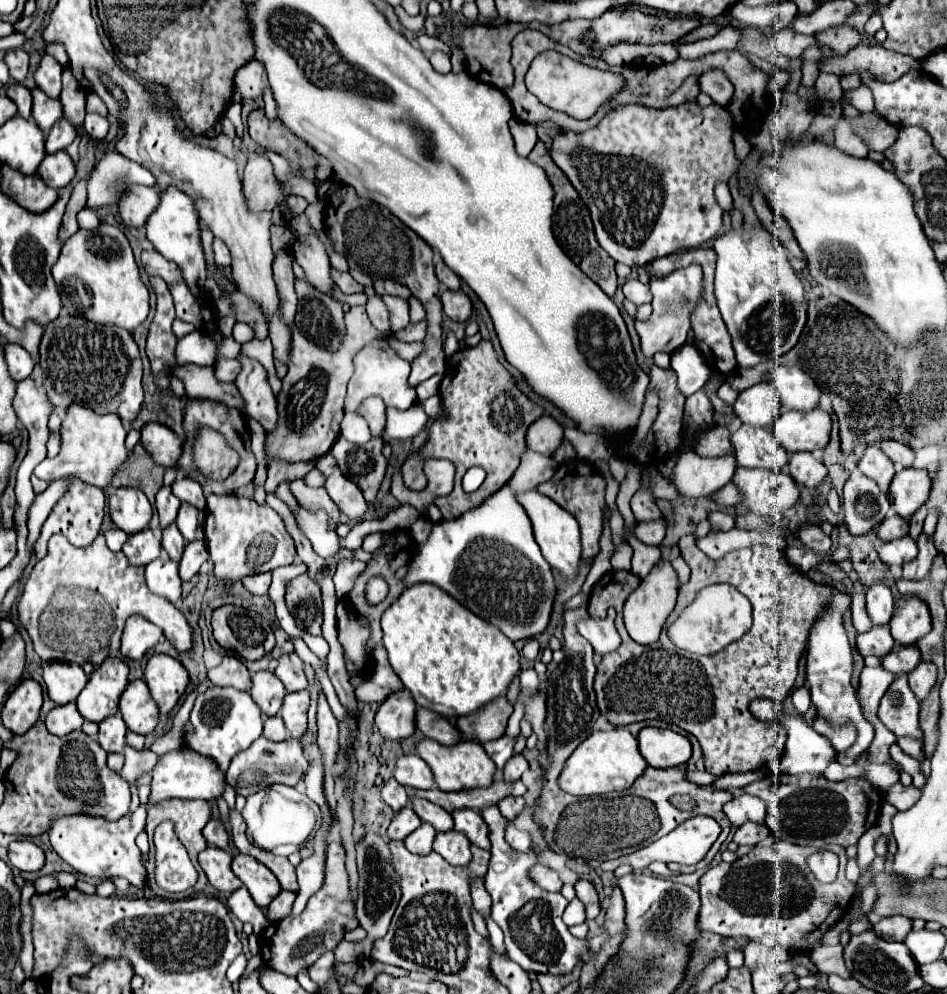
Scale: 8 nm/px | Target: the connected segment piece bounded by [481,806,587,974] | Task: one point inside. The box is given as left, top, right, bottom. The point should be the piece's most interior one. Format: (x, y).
(537, 939)

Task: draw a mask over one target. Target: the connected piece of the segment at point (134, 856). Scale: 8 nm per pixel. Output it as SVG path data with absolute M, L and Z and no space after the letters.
M150 785L139 786L140 806L131 816L125 816L117 822L83 816L83 814L63 816L63 818L55 820L55 824L49 830L53 850L79 874L85 874L89 878L101 878L101 880L109 878L109 876L123 876L129 880L129 884L133 884L137 888L145 888L147 872L143 868L141 852L135 844L135 836L145 828L147 812L145 812L144 803L147 802L149 792Z

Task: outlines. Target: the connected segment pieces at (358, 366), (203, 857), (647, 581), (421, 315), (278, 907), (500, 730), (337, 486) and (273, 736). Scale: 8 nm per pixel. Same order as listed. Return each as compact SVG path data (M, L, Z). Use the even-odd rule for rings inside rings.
M371 342L365 348L361 348L355 358L355 374L349 380L349 388L347 388L347 398L345 398L345 412L355 412L359 408L359 404L369 398L369 396L379 396L383 398L383 402L387 406L393 406L397 410L407 410L415 404L417 396L415 396L415 388L407 382L409 378L409 364L405 360L401 360L387 342Z
M207 846L199 854L199 866L207 874L209 884L219 892L235 892L243 886L243 882L231 870L231 860L233 856L229 852L215 846Z
M659 560L653 570L641 580L639 588L627 598L625 602L625 608L623 608L623 620L625 620L625 626L627 626L627 632L629 636L637 642L637 644L643 644L643 646L649 646L653 644L655 640L659 640L659 634L665 626L665 620L667 616L671 614L671 610L675 608L675 600L677 600L677 572L673 570L671 562L667 560Z
M411 296L411 300L409 300L409 314L411 314L411 324L417 324L417 322L425 320L425 310L423 310L423 306L419 304L419 300L415 300L413 296Z
M279 892L277 898L269 904L269 912L267 912L267 920L269 922L277 922L277 920L283 920L285 916L291 914L291 908L293 908L293 902L295 902L297 894L295 892Z
M501 696L499 700L493 700L491 704L487 704L487 708L481 708L479 712L475 712L475 716L457 718L455 726L461 732L463 740L475 740L479 744L485 744L505 734L511 712L513 712L513 706L505 696Z
M331 454L321 456L317 460L319 472L325 476L323 488L331 496L331 500L337 504L337 508L349 518L349 520L359 520L367 512L367 502L359 490L359 486L351 480L347 480L339 466L335 464L335 458Z
M279 714L265 720L263 736L269 738L269 740L273 740L273 742L281 742L281 740L287 738L287 728L285 728L285 724L283 724L283 720L281 720Z

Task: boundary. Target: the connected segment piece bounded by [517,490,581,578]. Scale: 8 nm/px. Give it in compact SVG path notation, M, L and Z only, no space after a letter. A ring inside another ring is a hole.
M537 490L525 492L517 496L519 504L525 508L531 524L533 524L533 534L535 540L543 552L543 558L551 564L551 568L559 570L565 578L573 578L577 572L577 566L581 562L581 546L579 546L579 526L577 520L563 508L559 508L559 504L555 504L551 498L543 496Z

